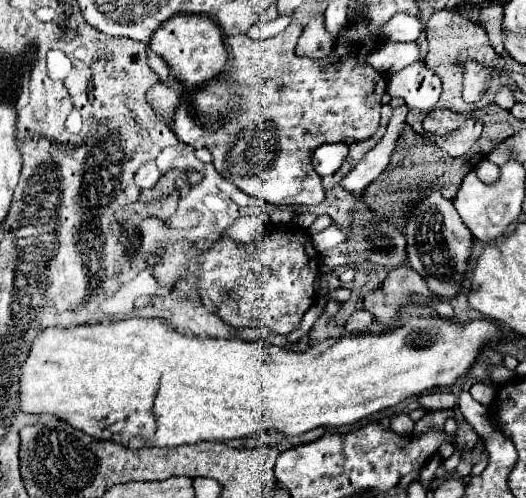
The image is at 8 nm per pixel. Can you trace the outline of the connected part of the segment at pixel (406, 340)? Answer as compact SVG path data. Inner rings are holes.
M410 317L404 327L394 329L390 333L382 335L348 335L340 339L326 339L316 343L314 347L306 349L304 353L292 353L282 347L274 347L270 343L260 341L236 341L236 339L202 339L202 337L188 337L182 333L176 333L168 323L162 319L128 319L128 321L116 321L116 323L96 323L96 325L78 325L70 329L58 329L50 327L38 333L38 337L32 343L32 351L22 365L20 375L20 403L22 411L26 413L52 413L68 421L74 429L84 431L90 437L96 439L110 439L114 443L126 445L130 449L140 447L178 447L188 443L200 443L200 441L228 441L228 439L240 439L250 437L260 429L276 429L286 435L300 435L316 427L340 427L356 423L362 417L368 417L380 409L394 407L396 403L404 401L406 397L420 395L436 385L446 387L452 385L458 377L464 377L472 363L476 361L478 351L488 341L498 339L498 329L486 321L470 321L462 325L460 321L448 321L440 317ZM282 403L288 403L288 409L282 409Z

